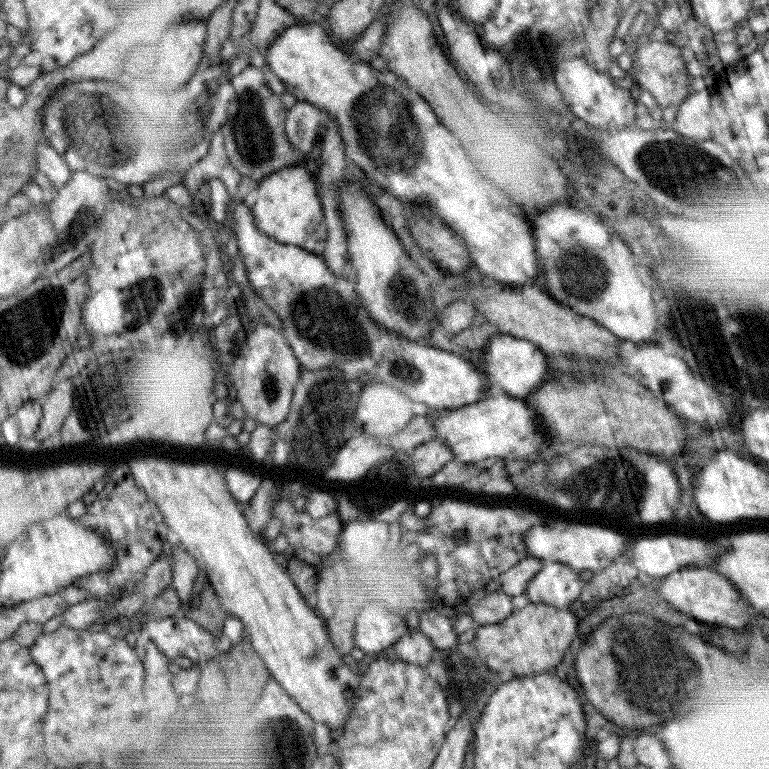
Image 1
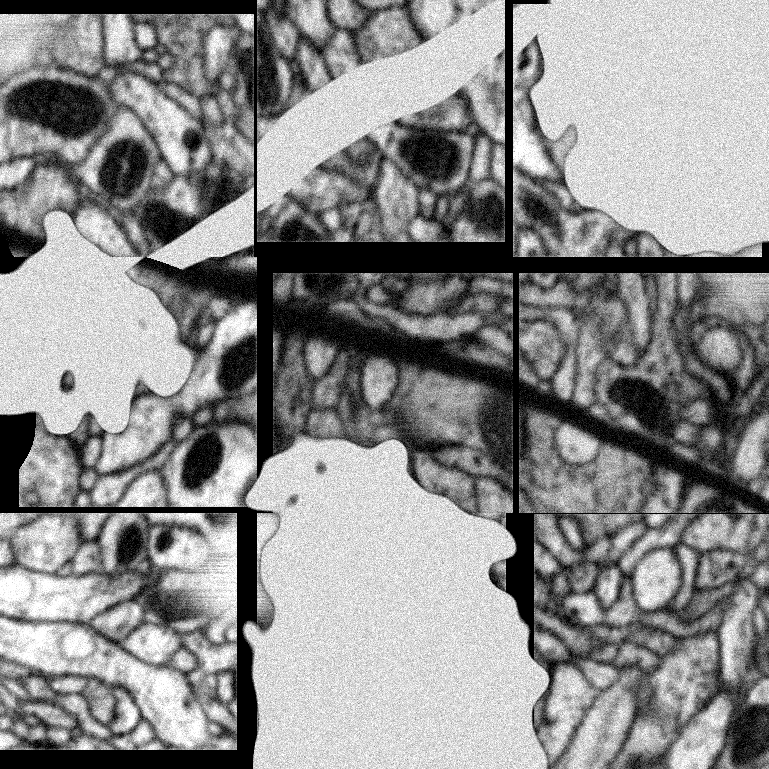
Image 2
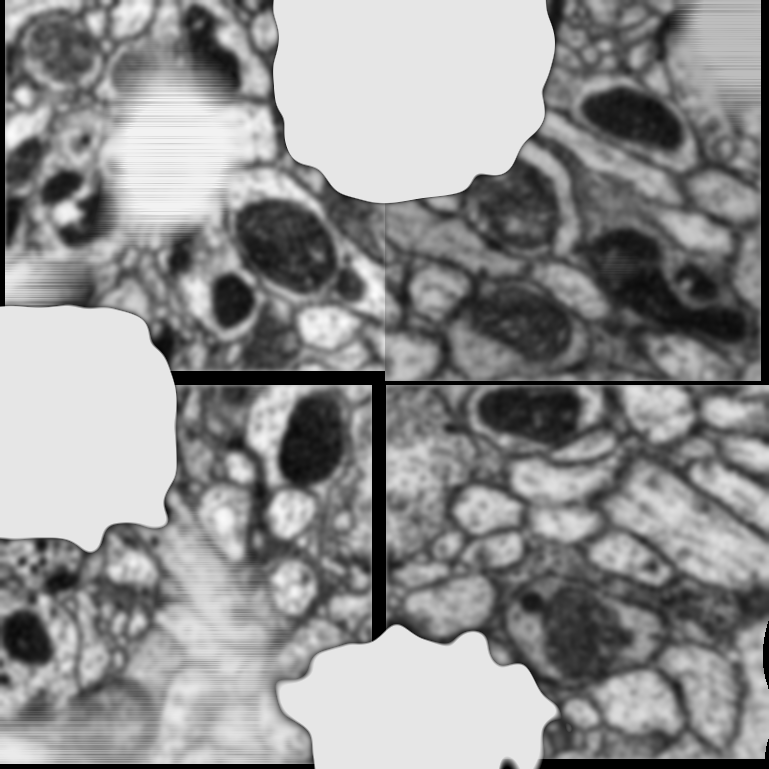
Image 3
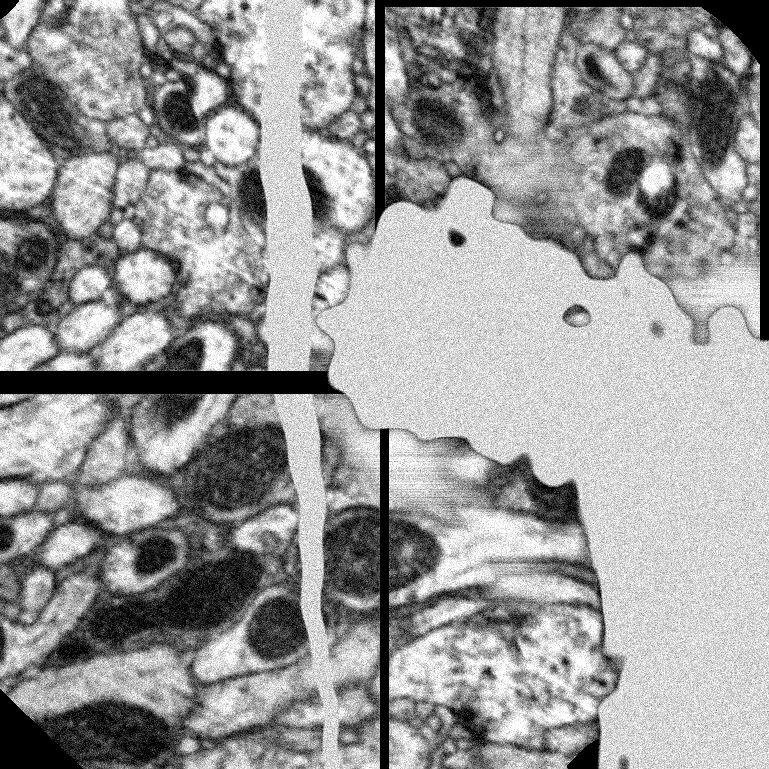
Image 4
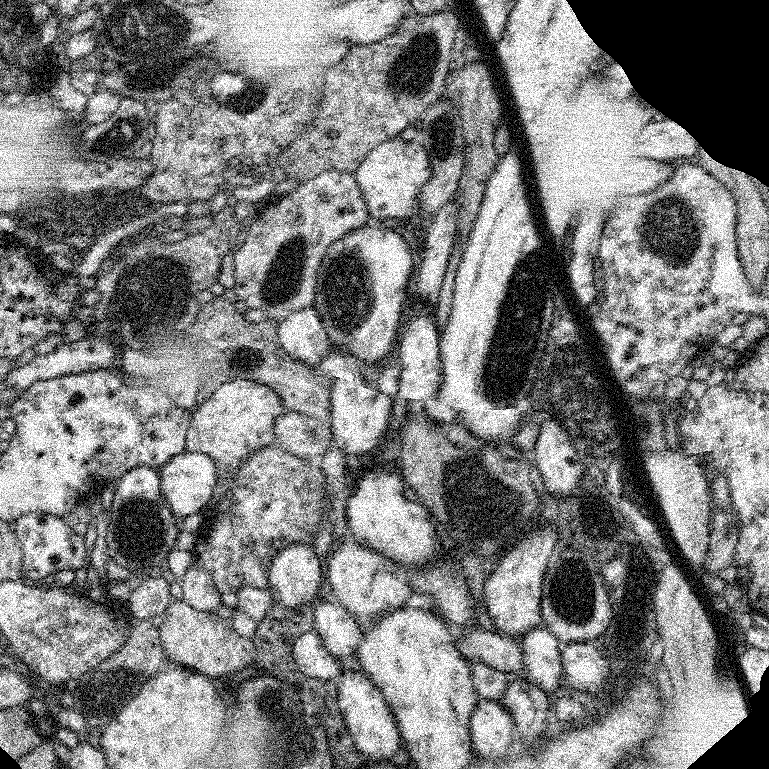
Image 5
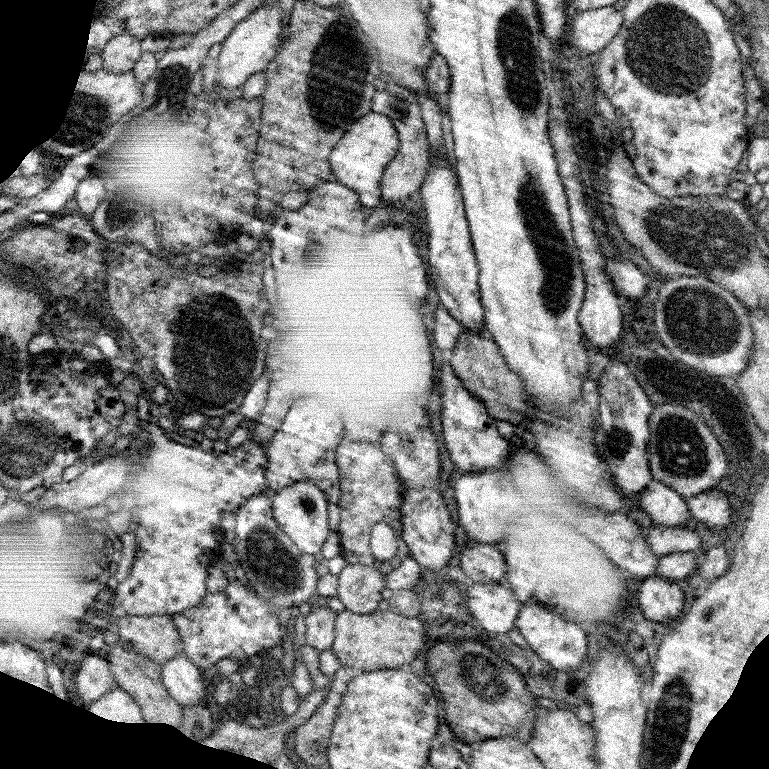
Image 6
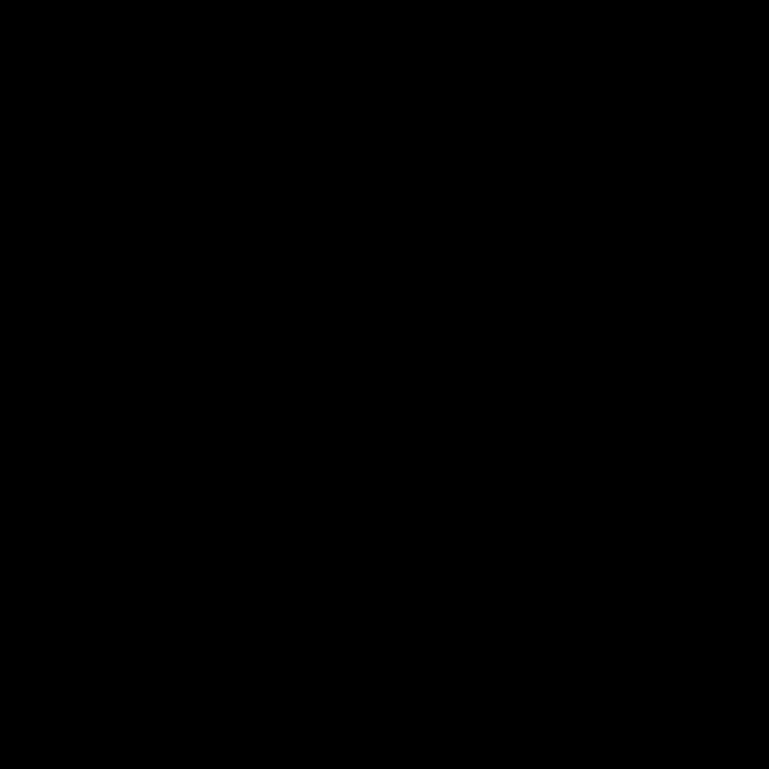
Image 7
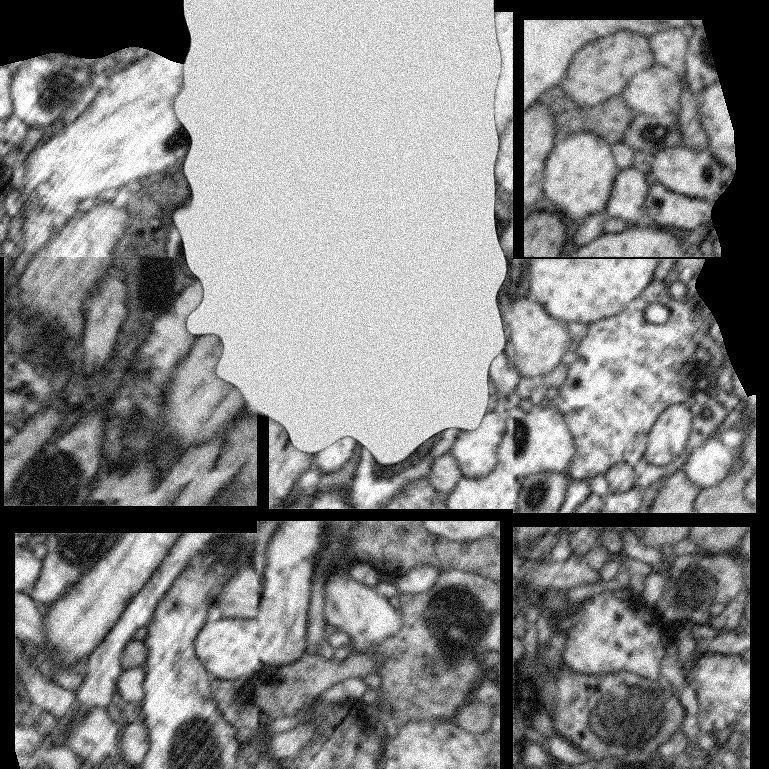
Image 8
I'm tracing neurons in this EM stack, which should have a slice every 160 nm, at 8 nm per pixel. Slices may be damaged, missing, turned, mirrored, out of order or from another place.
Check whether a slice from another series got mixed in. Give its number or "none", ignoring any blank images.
2

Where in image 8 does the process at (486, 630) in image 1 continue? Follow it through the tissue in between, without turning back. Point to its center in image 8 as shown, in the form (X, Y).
(537, 342)

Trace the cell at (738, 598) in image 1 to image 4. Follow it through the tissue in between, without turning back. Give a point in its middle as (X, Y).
(18, 352)

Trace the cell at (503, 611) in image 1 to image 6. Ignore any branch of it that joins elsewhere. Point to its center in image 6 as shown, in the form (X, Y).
(360, 588)

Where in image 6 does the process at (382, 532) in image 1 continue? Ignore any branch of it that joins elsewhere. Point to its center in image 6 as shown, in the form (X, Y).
(300, 512)

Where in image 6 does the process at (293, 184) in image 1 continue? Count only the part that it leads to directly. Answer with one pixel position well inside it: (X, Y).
(359, 163)

